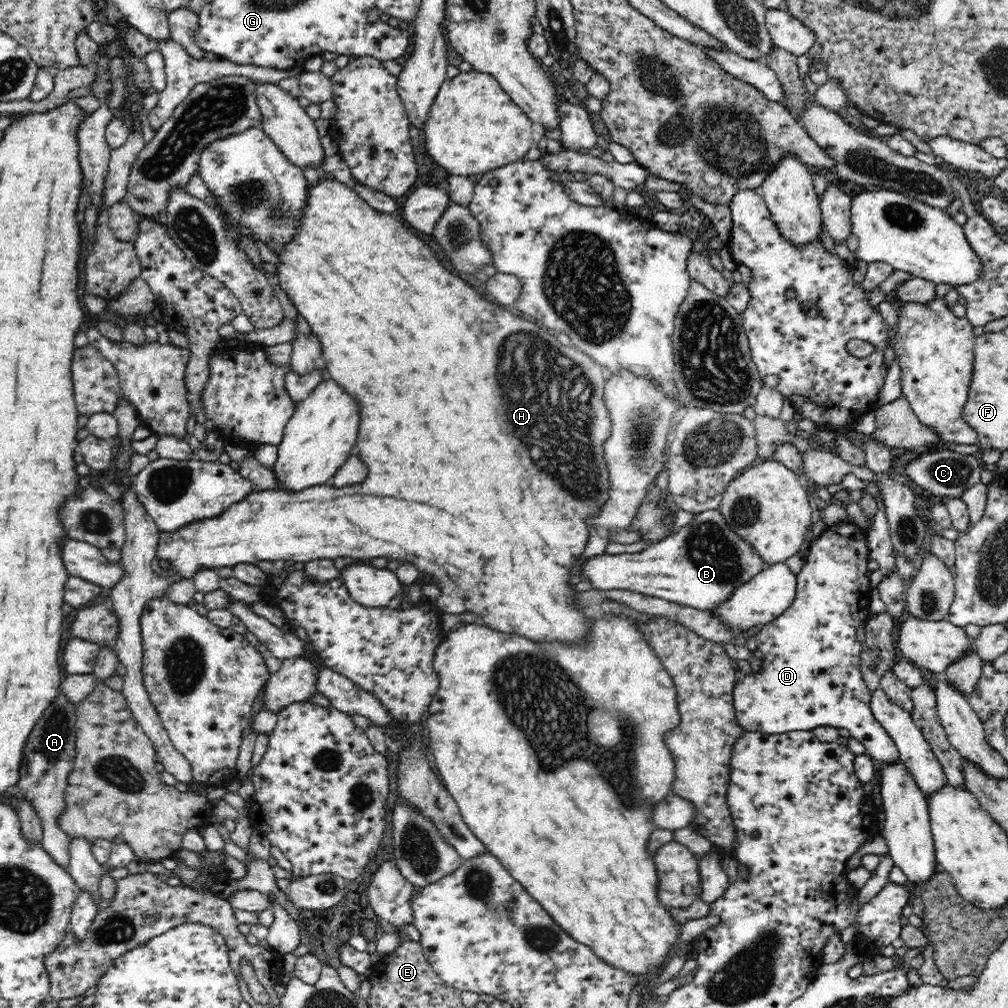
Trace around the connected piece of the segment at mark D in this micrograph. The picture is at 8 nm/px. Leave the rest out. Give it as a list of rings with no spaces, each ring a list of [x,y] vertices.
[[[840,520],[836,524],[828,526],[822,534],[816,538],[809,538],[809,546],[807,554],[804,556],[804,564],[801,572],[796,575],[797,586],[795,598],[792,604],[772,622],[759,627],[758,632],[752,636],[755,645],[762,652],[761,666],[758,671],[750,672],[744,676],[740,675],[732,690],[732,700],[735,709],[736,723],[748,732],[763,732],[763,733],[783,733],[790,731],[811,731],[818,727],[834,727],[837,729],[846,728],[850,731],[852,737],[856,738],[864,744],[867,752],[872,758],[880,760],[881,763],[892,764],[892,760],[900,758],[898,747],[892,737],[888,735],[875,719],[871,711],[870,700],[871,690],[865,684],[863,674],[861,673],[861,652],[862,643],[856,638],[856,631],[865,626],[865,622],[869,618],[870,610],[870,594],[874,591],[870,581],[871,571],[868,569],[868,560],[870,549],[868,546],[867,535],[864,529],[856,526],[854,523],[847,520]]]

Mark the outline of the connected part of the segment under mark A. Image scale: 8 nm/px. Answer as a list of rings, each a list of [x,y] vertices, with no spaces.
[[[60,690],[58,696],[50,702],[50,706],[44,711],[44,715],[36,727],[32,729],[24,747],[23,763],[20,767],[20,780],[15,784],[18,788],[17,798],[31,800],[33,807],[43,822],[41,842],[46,852],[60,865],[69,867],[70,862],[70,838],[58,827],[58,816],[64,810],[64,790],[68,776],[74,768],[76,756],[76,722],[77,704],[74,704]]]

